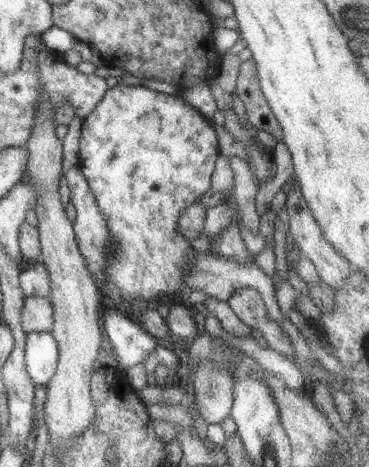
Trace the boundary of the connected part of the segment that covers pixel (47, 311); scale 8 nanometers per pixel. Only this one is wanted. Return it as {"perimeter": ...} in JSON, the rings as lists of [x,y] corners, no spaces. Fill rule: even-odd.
{"perimeter":[[[26,296],[22,306],[22,329],[26,333],[50,332],[54,325],[50,298]]]}

